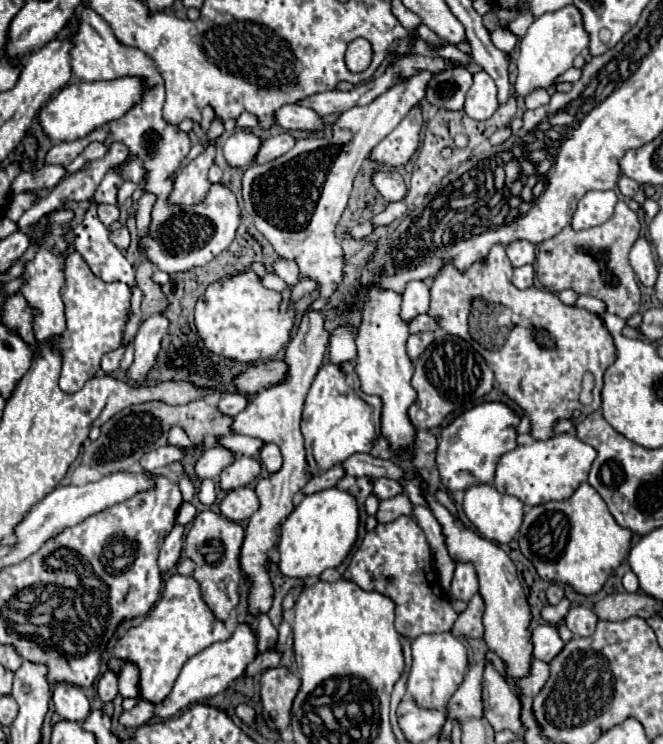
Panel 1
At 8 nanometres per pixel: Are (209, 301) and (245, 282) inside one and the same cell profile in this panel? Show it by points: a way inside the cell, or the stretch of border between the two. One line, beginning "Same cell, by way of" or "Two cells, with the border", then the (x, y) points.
Same cell, by way of (218, 305)

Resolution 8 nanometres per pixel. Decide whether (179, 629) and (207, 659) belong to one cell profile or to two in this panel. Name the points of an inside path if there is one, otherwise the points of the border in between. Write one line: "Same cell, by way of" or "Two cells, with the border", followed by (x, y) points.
Two cells, with the border (155, 705), (170, 695), (181, 669), (190, 658), (193, 658), (196, 654), (199, 654), (202, 650), (216, 642), (228, 640), (231, 636), (231, 630)

